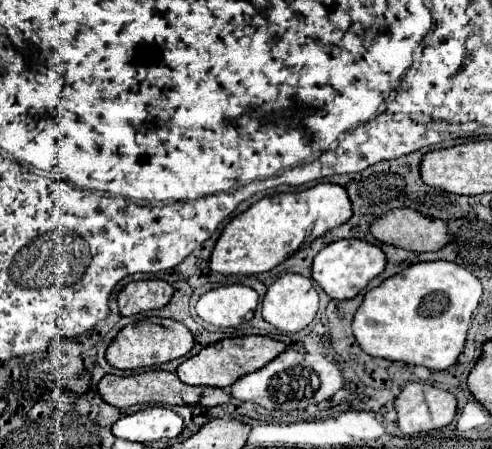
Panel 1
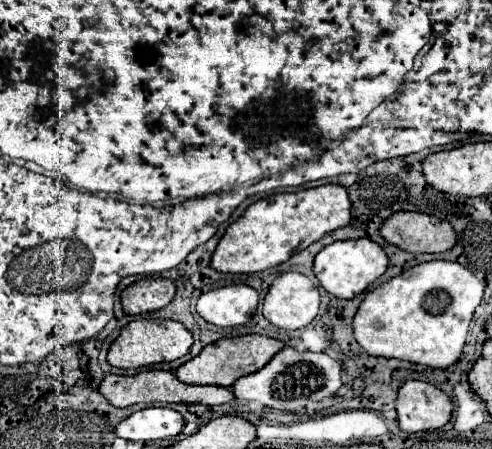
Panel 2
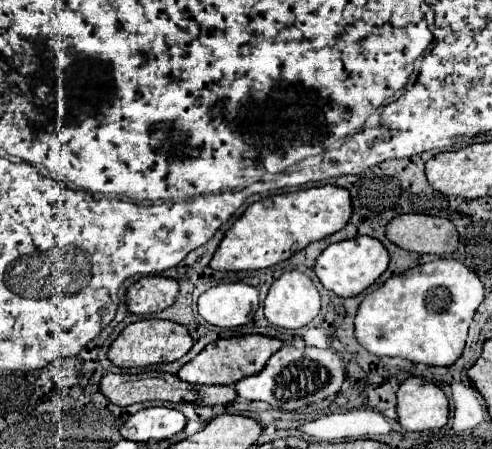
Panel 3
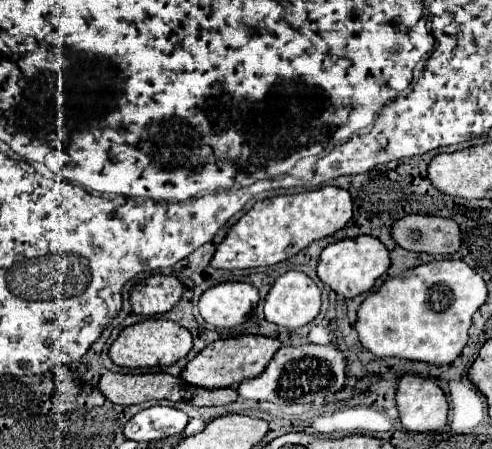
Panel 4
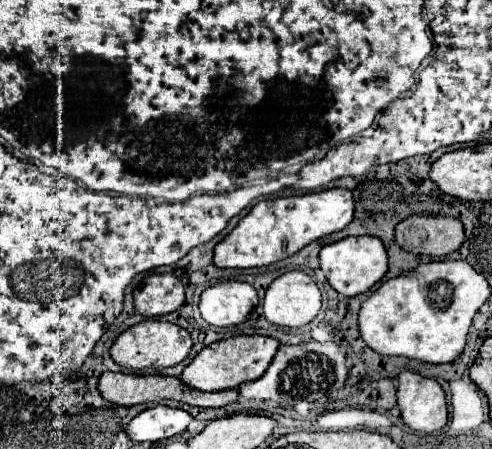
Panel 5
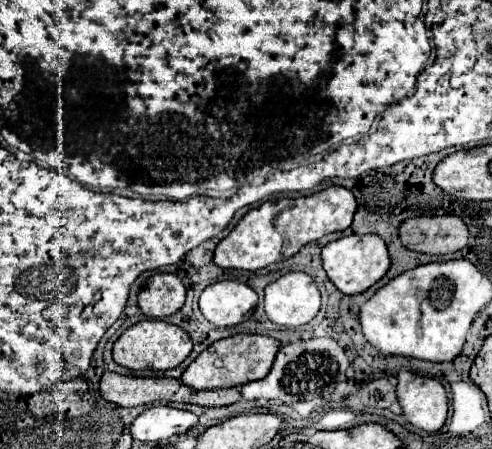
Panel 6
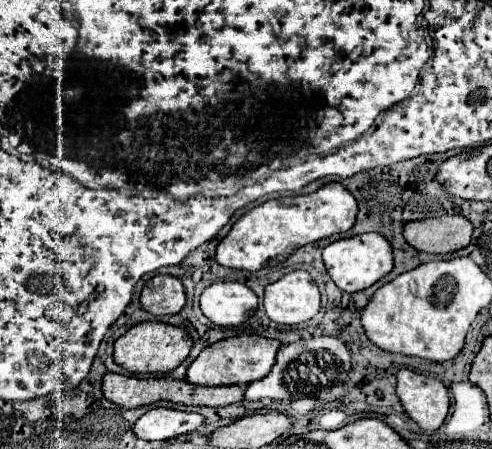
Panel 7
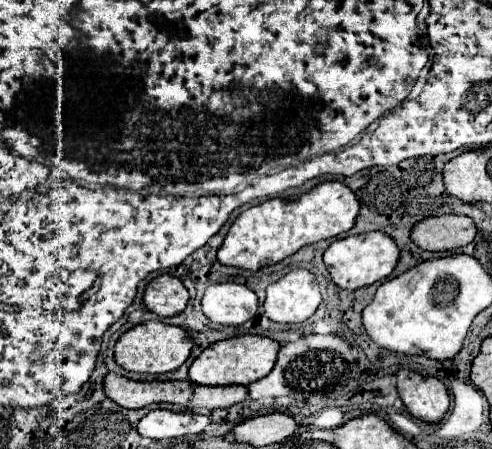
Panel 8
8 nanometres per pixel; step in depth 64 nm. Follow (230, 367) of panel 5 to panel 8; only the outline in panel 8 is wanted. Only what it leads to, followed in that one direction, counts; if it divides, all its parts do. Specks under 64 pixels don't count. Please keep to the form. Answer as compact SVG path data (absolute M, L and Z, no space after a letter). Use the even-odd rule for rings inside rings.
M252 334L220 340L202 350L202 354L192 362L188 376L192 382L204 384L204 386L228 386L228 384L248 386L270 374L276 362L278 348L280 344L276 340L264 338L264 336L252 336Z

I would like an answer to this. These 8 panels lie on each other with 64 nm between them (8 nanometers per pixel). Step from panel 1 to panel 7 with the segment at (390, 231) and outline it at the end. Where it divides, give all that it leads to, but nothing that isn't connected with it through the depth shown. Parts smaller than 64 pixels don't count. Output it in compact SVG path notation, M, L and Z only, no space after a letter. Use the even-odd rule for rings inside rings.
M460 214L424 218L408 224L408 228L404 230L404 238L416 250L432 254L448 254L466 248L470 244L472 224L468 218Z

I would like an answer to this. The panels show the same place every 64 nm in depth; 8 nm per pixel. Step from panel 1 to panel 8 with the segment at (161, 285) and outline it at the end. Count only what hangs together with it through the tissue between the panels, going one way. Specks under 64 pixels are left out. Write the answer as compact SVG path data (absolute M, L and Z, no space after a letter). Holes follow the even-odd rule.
M162 274L154 278L144 292L146 308L158 316L182 314L188 304L188 298L190 294L184 288L184 284L170 274Z

